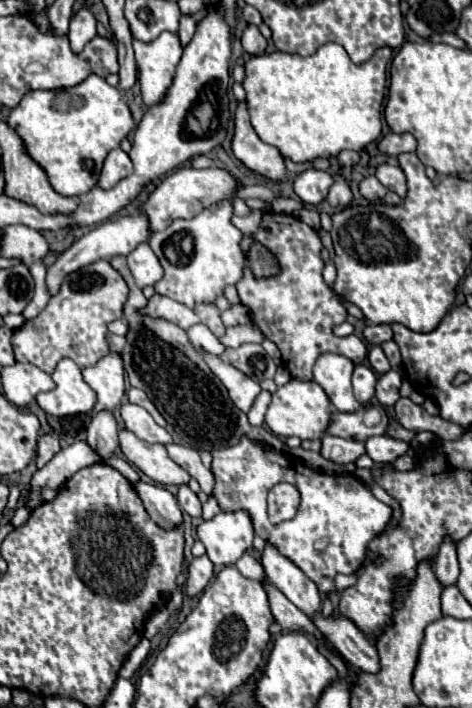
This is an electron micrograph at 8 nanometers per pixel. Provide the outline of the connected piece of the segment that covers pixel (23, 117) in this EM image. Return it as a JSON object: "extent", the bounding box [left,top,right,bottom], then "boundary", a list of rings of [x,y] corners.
{"extent":[7,75,133,197],"boundary":[[[89,75],[83,83],[69,89],[27,93],[21,103],[7,115],[7,125],[21,137],[27,155],[47,173],[51,187],[59,195],[77,197],[89,193],[97,185],[107,153],[119,147],[121,139],[129,135],[129,131],[133,129],[133,119],[129,107],[121,101],[121,91],[107,85],[103,77]]]}

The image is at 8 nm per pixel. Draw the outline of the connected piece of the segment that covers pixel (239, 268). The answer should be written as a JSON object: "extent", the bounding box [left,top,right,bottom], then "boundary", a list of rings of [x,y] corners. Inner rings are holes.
{"extent":[149,201,245,307],"boundary":[[[219,201],[217,205],[211,205],[209,209],[203,209],[197,217],[185,221],[185,219],[177,219],[173,221],[165,231],[161,233],[151,233],[149,245],[155,251],[155,255],[159,257],[165,275],[161,281],[157,281],[155,291],[159,295],[171,297],[187,307],[195,307],[197,303],[213,303],[217,295],[223,295],[223,287],[227,283],[237,283],[243,275],[243,267],[245,267],[245,255],[239,247],[239,241],[243,237],[243,233],[231,223],[233,217],[233,203],[231,201]],[[175,233],[189,233],[193,237],[193,253],[189,257],[189,261],[185,265],[173,265],[165,253],[163,253],[163,245],[165,241],[175,235]]]}

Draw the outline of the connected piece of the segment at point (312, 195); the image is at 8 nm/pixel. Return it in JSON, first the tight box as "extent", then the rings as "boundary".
{"extent":[293,169,333,205],"boundary":[[[307,169],[299,173],[293,183],[295,193],[307,205],[319,205],[327,197],[331,185],[333,185],[333,177],[327,171],[319,171],[319,169]]]}

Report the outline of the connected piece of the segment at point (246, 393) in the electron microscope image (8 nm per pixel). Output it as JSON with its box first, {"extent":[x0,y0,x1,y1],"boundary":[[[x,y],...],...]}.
{"extent":[203,353,261,413],"boundary":[[[203,353],[203,359],[207,361],[207,365],[211,367],[211,371],[223,381],[223,385],[227,387],[229,391],[229,397],[231,401],[245,413],[249,413],[249,409],[253,407],[257,395],[261,393],[261,387],[251,381],[249,377],[245,377],[241,371],[237,371],[233,365],[227,365],[223,363],[219,357],[215,355],[209,355],[209,353]]]}

